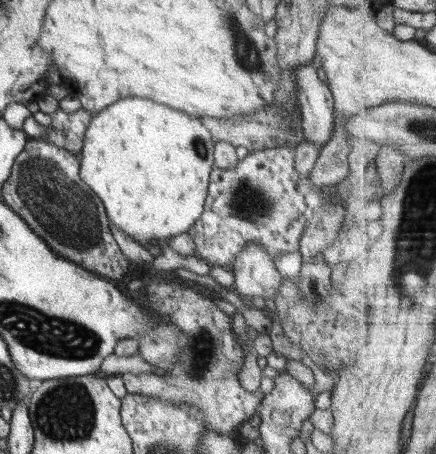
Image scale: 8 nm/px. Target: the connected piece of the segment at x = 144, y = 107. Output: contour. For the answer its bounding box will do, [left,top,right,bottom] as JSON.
[79,97,215,245]

